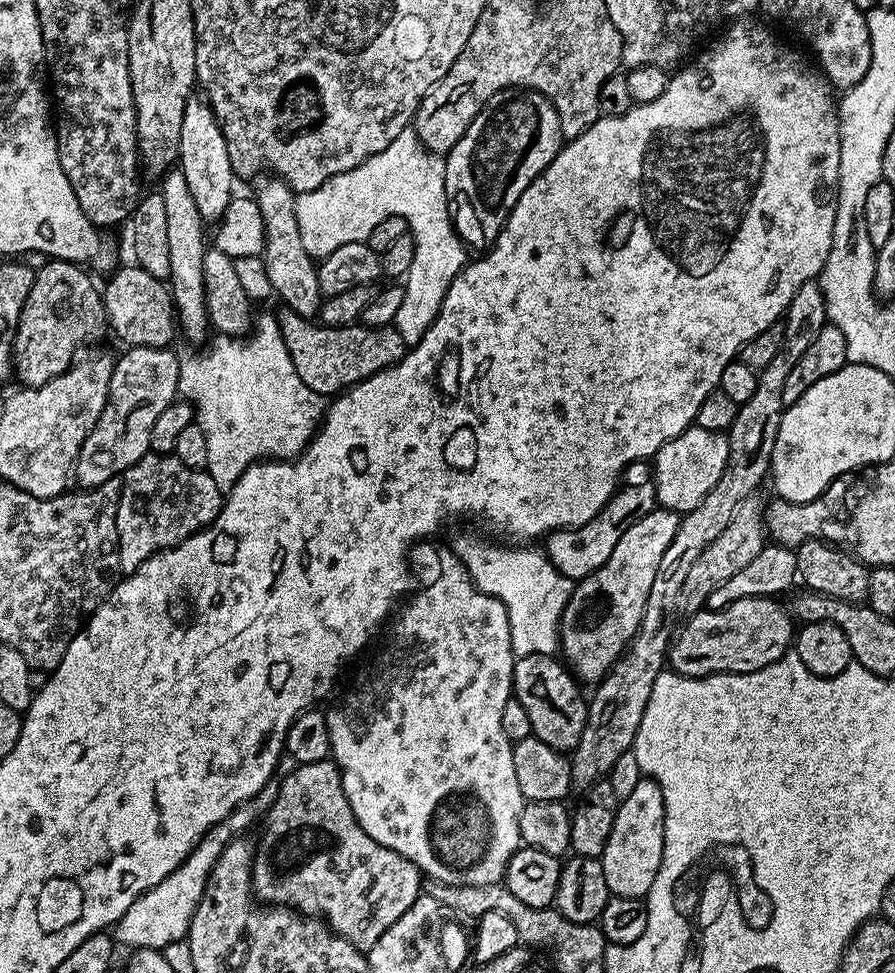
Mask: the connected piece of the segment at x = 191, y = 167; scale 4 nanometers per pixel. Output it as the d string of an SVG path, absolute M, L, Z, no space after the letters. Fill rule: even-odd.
M193 94L186 102L183 111L179 146L177 148L178 171L186 179L198 212L206 222L219 221L232 199L232 188L236 175L230 162L229 150L225 138L214 118L212 108L199 95Z

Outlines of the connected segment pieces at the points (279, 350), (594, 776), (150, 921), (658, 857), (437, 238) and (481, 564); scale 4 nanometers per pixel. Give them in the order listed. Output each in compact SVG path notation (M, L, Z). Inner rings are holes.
M271 311L261 316L259 313L243 338L219 334L213 337L212 345L205 352L181 359L178 396L194 406L195 423L200 425L202 434L206 434L206 471L221 490L227 490L236 485L251 464L261 460L291 461L305 451L318 431L326 400L298 378L294 362L290 362L290 350L286 350L286 342L282 342L282 330Z
M816 280L798 286L798 294L794 294L794 298L790 298L790 306L784 311L782 323L784 325L784 337L778 354L774 354L774 359L770 362L770 366L766 366L766 370L759 372L758 387L754 389L750 402L740 405L732 427L726 433L728 437L728 464L724 468L722 478L718 478L718 482L714 482L714 490L710 490L710 494L706 494L706 498L702 498L702 502L698 502L698 506L694 506L694 510L685 512L679 517L680 525L677 526L673 541L670 542L670 546L666 547L662 562L658 565L658 571L654 573L654 582L650 585L650 594L646 598L646 610L642 610L642 622L638 626L634 638L621 652L618 662L614 662L614 666L608 671L607 676L595 685L596 693L590 696L588 700L586 726L582 730L582 738L578 738L578 746L570 754L572 783L577 789L587 790L597 780L607 777L608 771L614 766L614 762L618 762L618 758L622 758L622 754L632 750L632 743L638 734L638 726L642 724L642 714L646 712L646 702L650 700L650 690L654 690L654 682L658 678L658 674L665 671L666 668L668 646L672 643L674 635L672 616L677 615L676 603L678 602L678 594L682 594L682 581L690 571L692 563L698 559L698 554L702 554L702 550L706 550L706 546L710 546L710 542L714 542L714 538L718 538L718 534L722 534L722 530L726 530L730 518L734 518L734 510L738 510L738 502L742 502L746 497L753 495L757 491L756 487L763 480L765 483L769 479L774 442L778 438L778 426L786 407L782 402L782 390L786 387L786 374L790 374L794 362L798 362L798 358L802 358L806 346L810 346L810 342L814 342L818 330L822 330L822 326L828 323L826 298Z
M255 803L240 804L220 824L214 825L210 831L194 846L194 850L183 862L174 869L158 886L154 886L144 895L140 896L122 914L122 918L114 926L114 936L128 947L128 950L137 948L155 948L163 950L172 942L185 939L188 927L192 921L194 910L200 904L200 899L206 888L210 870L214 868L214 862L218 862L218 854L231 840L237 839L246 828L256 820Z
M642 778L625 800L619 801L610 838L598 858L606 874L606 886L613 896L647 897L664 857L664 803L655 780Z
M409 127L402 130L402 134L398 134L398 138L390 142L390 146L386 146L386 150L374 154L354 170L332 176L314 191L301 192L296 196L296 217L302 240L316 240L316 252L325 252L327 256L338 244L367 238L374 218L376 220L387 216L406 218L409 233L416 245L414 246L414 262L410 262L410 270L404 284L404 301L398 309L394 327L396 333L408 346L418 343L422 334L426 334L428 327L435 322L446 290L450 290L450 282L454 282L454 278L464 269L466 263L466 257L464 257L466 245L456 233L456 228L452 224L452 214L448 210L444 185L444 162L445 157L428 151L424 143L417 138L415 131Z
M460 536L450 544L477 590L504 603L506 618L510 618L512 655L517 658L530 654L556 656L560 647L560 615L572 596L574 582L551 564L547 551L532 548L536 546L512 547L516 548L499 548L476 536Z

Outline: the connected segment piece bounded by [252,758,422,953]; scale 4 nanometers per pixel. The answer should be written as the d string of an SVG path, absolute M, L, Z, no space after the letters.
M329 758L322 762L296 764L283 779L280 789L276 792L276 801L268 808L268 817L264 820L260 841L257 839L254 844L252 857L253 893L257 901L263 902L265 905L283 906L303 915L314 916L323 920L332 931L337 932L342 938L346 938L357 950L367 953L368 949L374 946L374 942L378 942L378 938L382 938L384 931L390 926L394 926L394 922L398 922L398 918L402 918L402 914L406 914L406 910L410 910L410 906L414 906L414 902L422 894L422 873L420 869L414 866L414 862L410 862L406 858L402 858L402 854L374 842L374 838L370 838L370 834L366 834L366 830L362 830L362 826L358 826L358 818L354 818L354 810L350 810L346 790L342 790L340 768L336 765L335 760Z

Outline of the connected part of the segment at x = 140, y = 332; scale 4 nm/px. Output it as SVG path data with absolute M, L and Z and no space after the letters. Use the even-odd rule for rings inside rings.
M139 266L132 268L117 267L107 277L108 285L103 285L102 295L104 297L104 313L108 316L108 327L120 340L125 340L125 345L133 348L150 346L151 348L166 348L173 342L172 335L178 332L178 317L172 302L172 294L169 285L163 280L146 274Z

